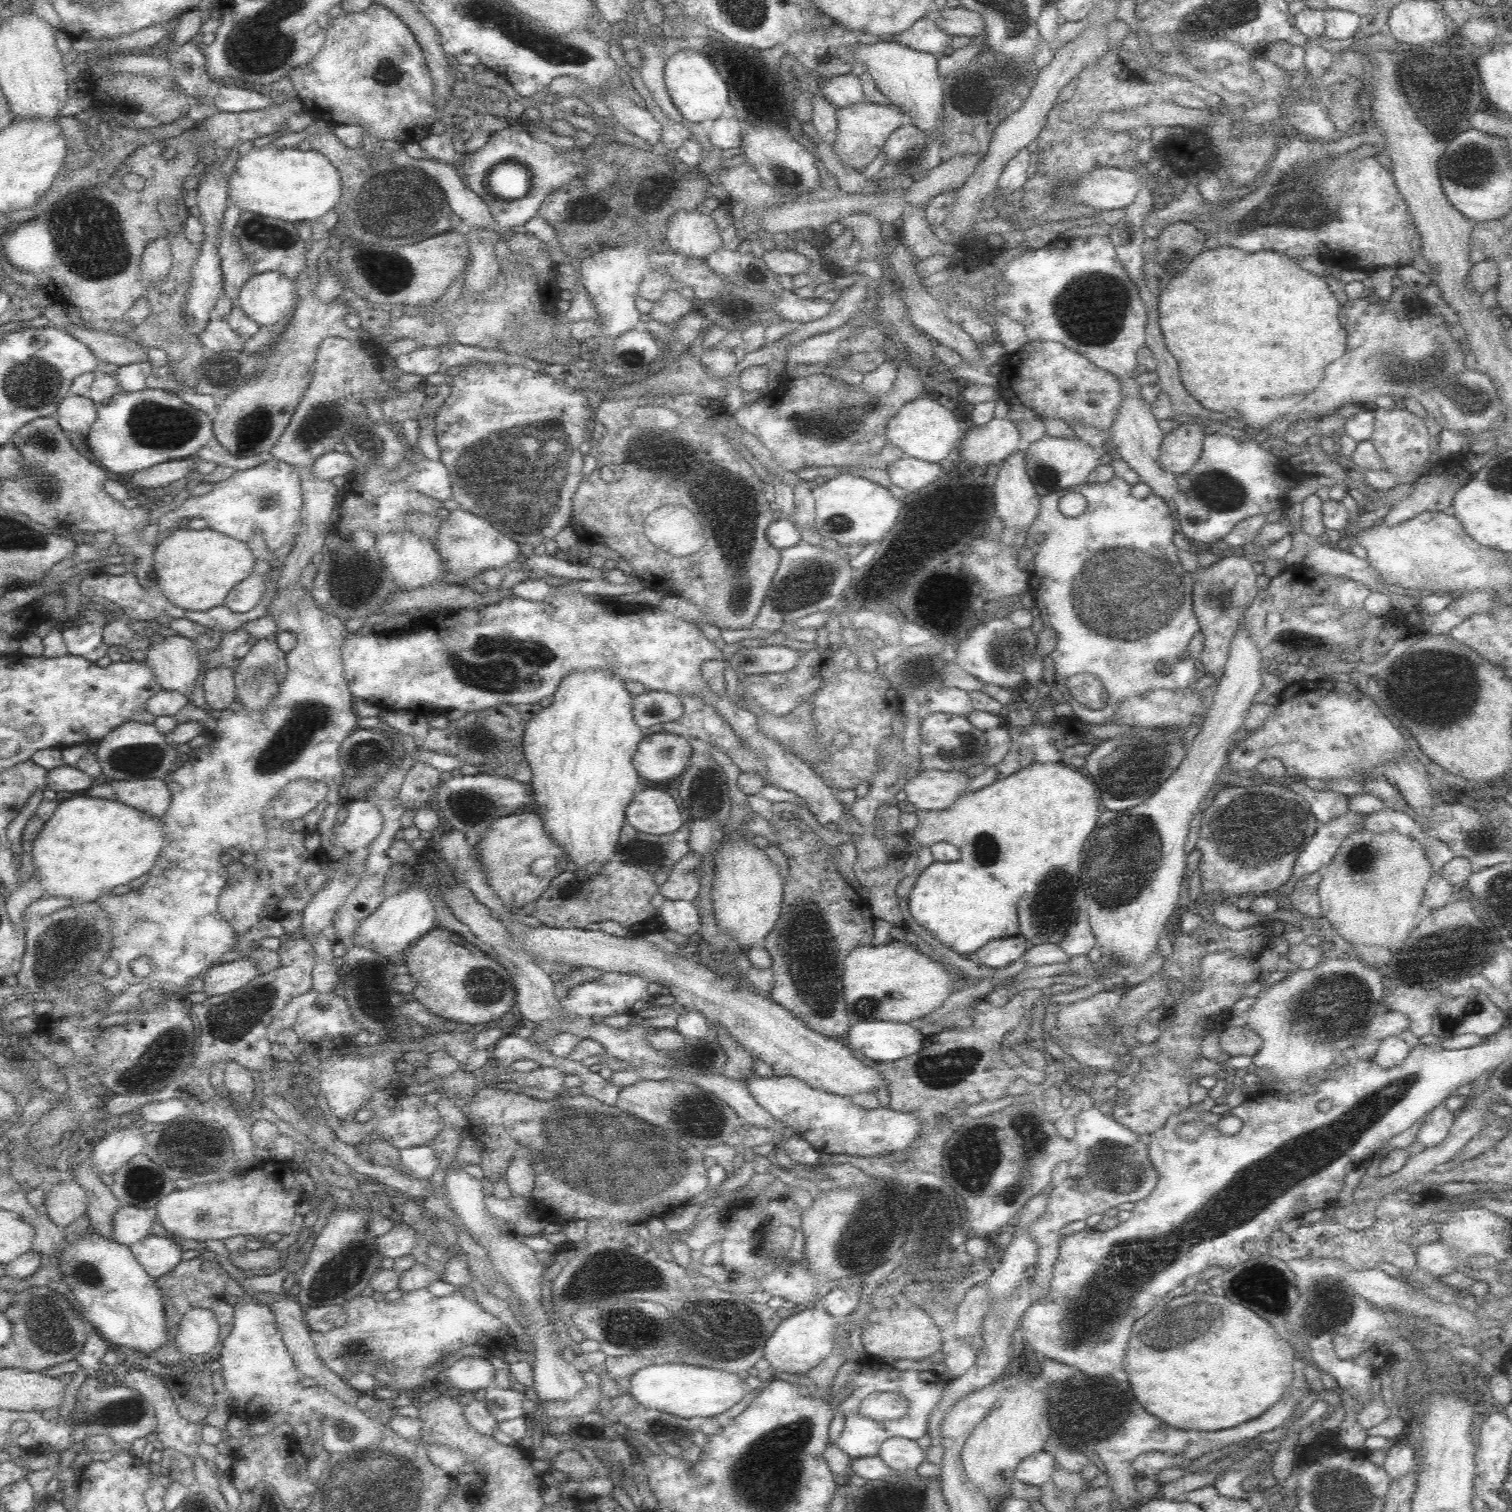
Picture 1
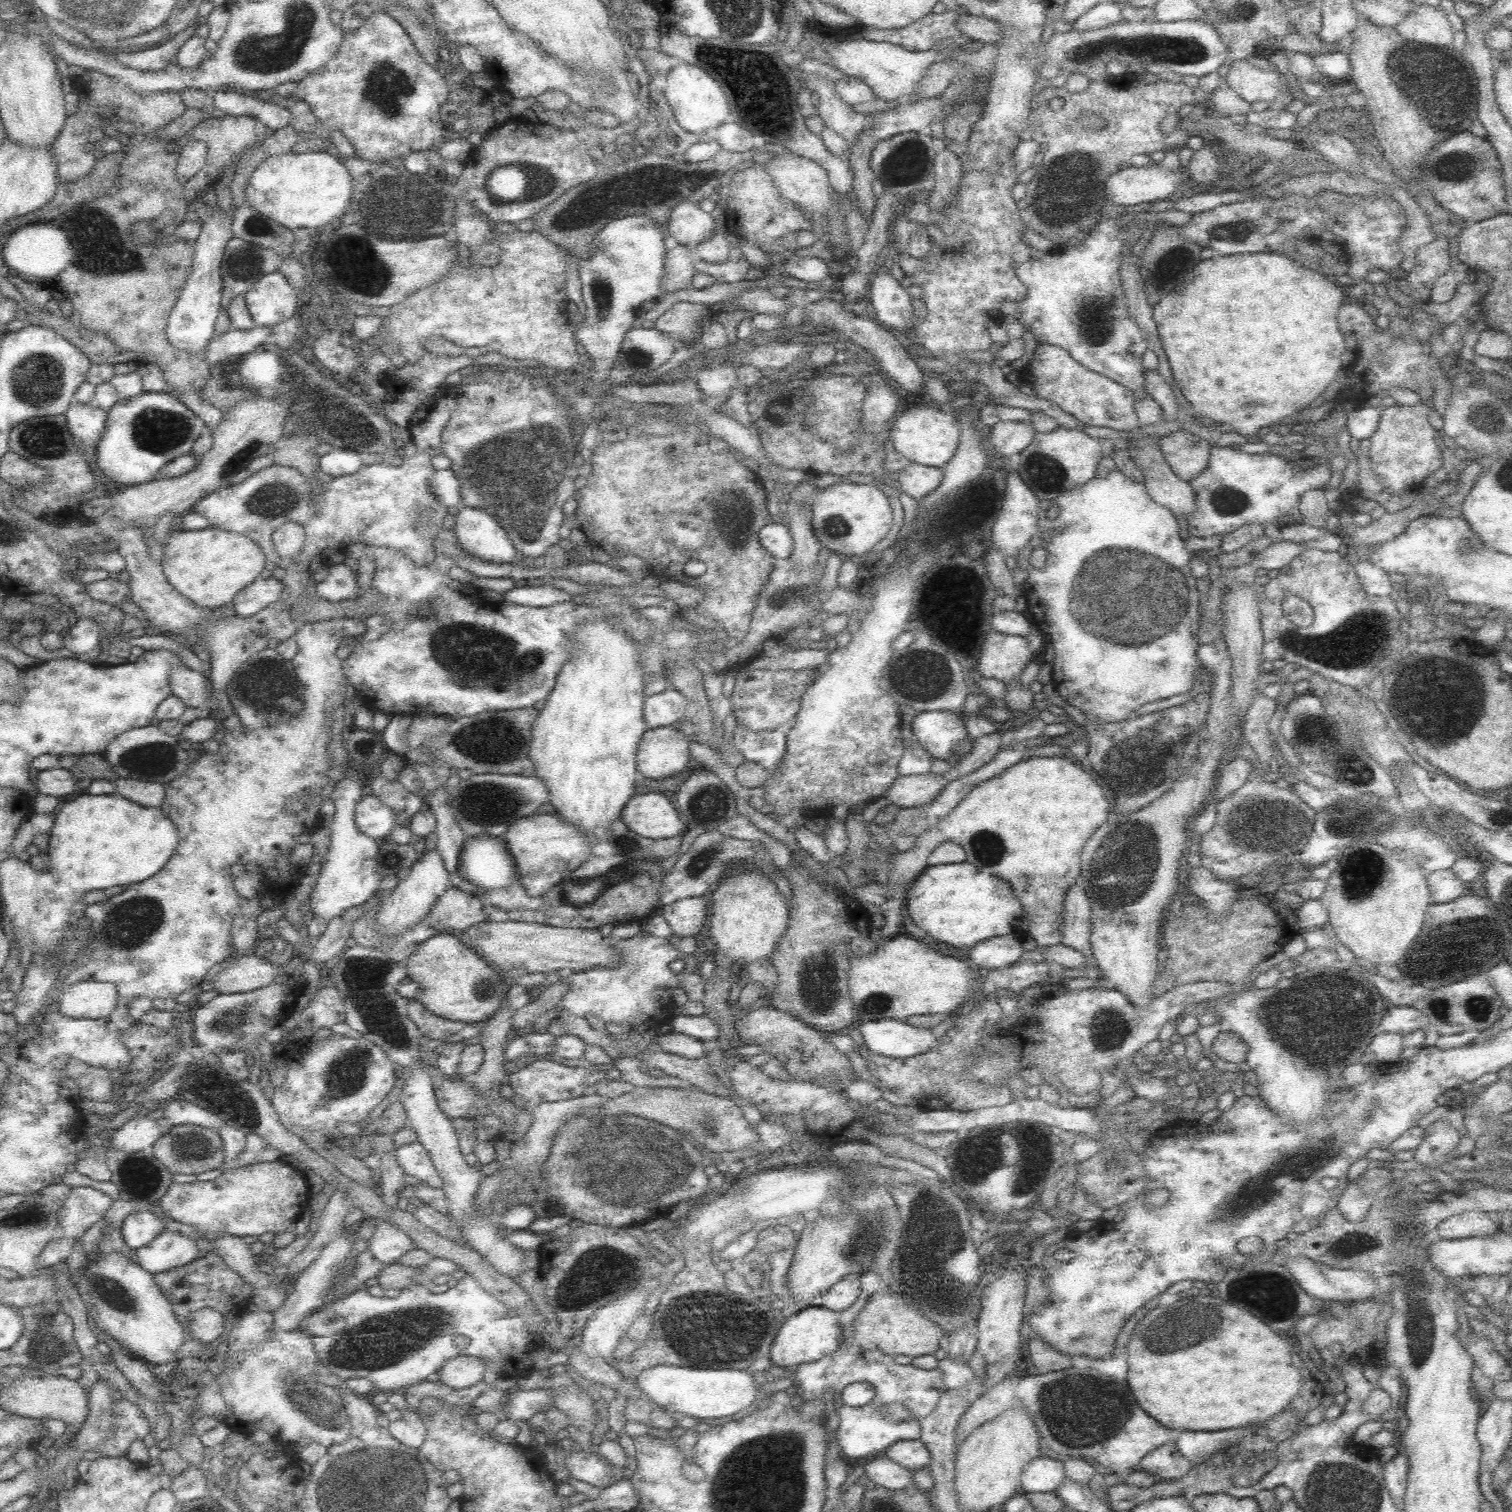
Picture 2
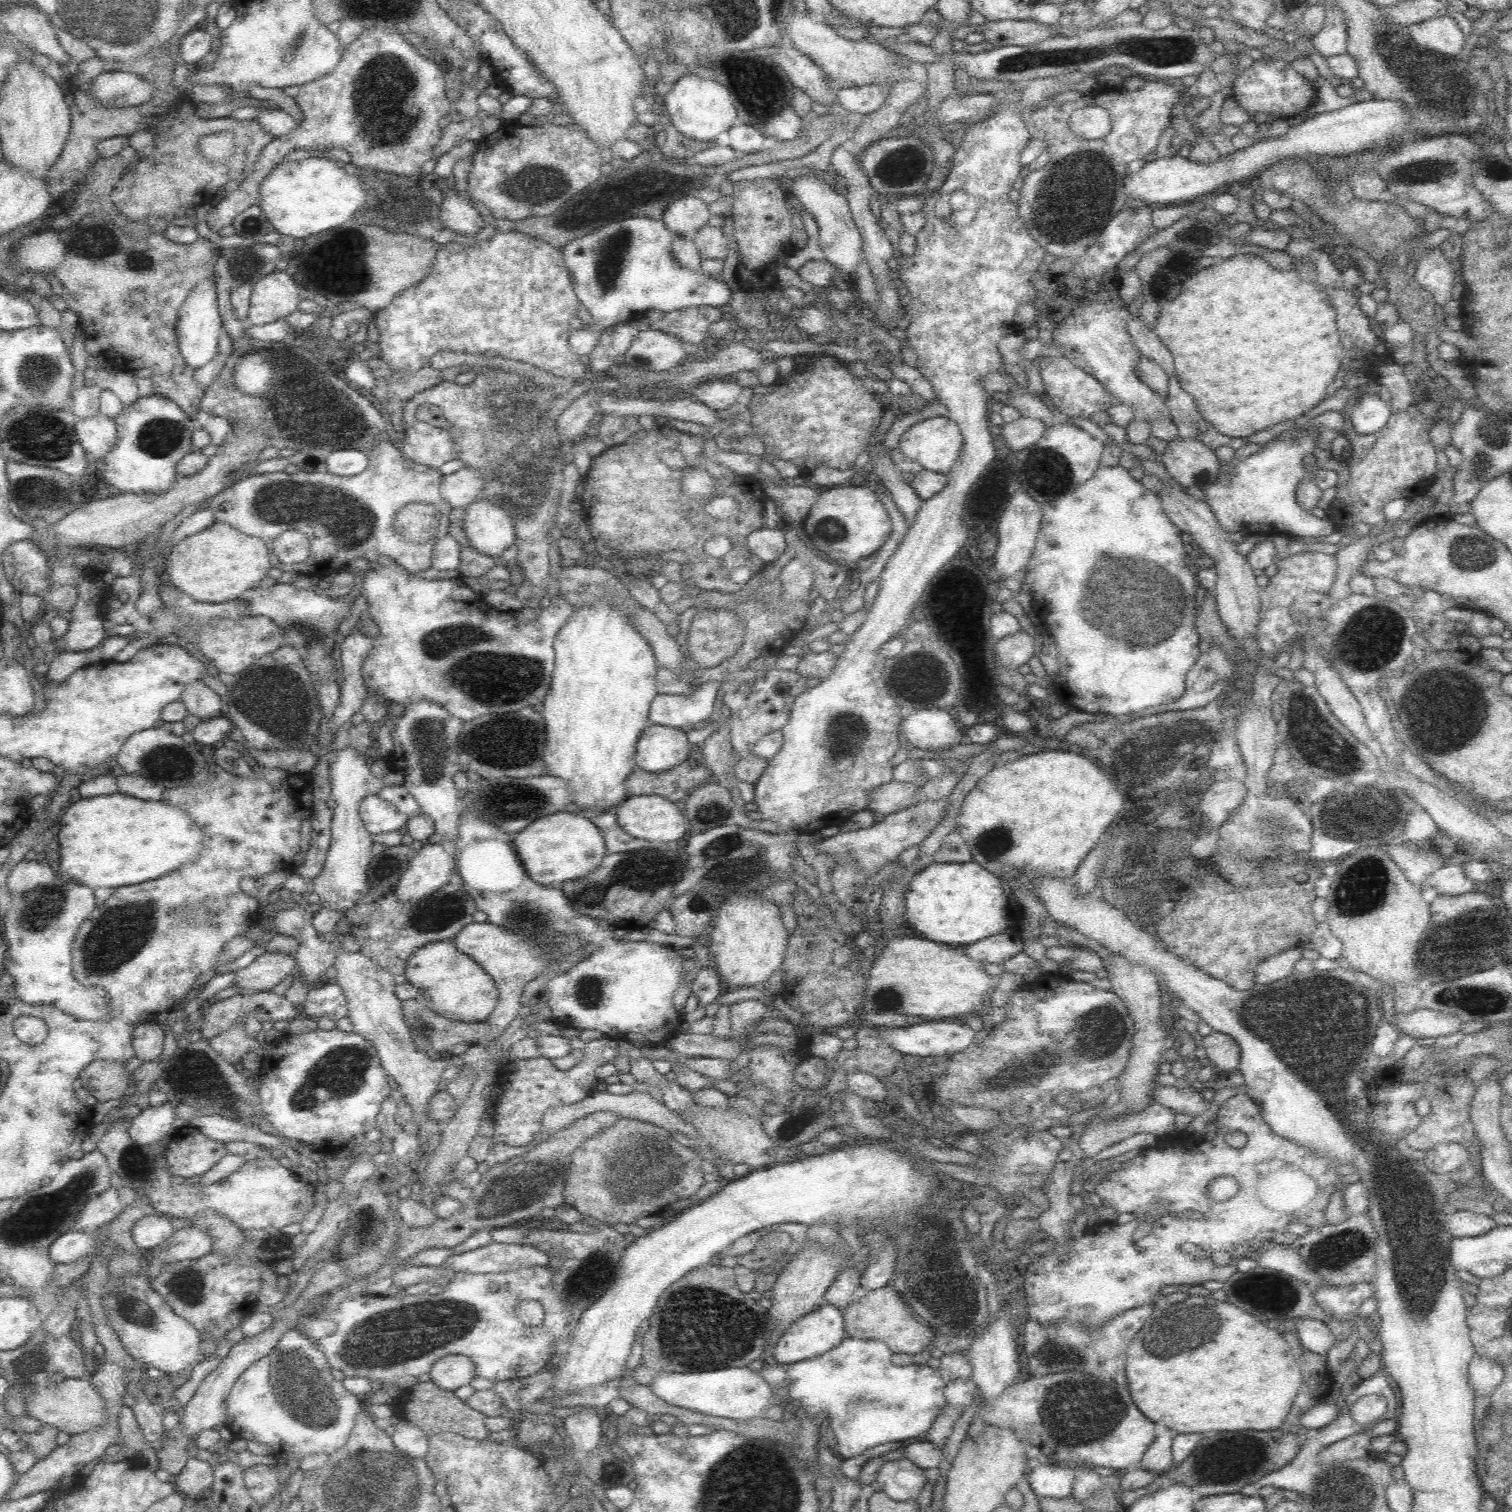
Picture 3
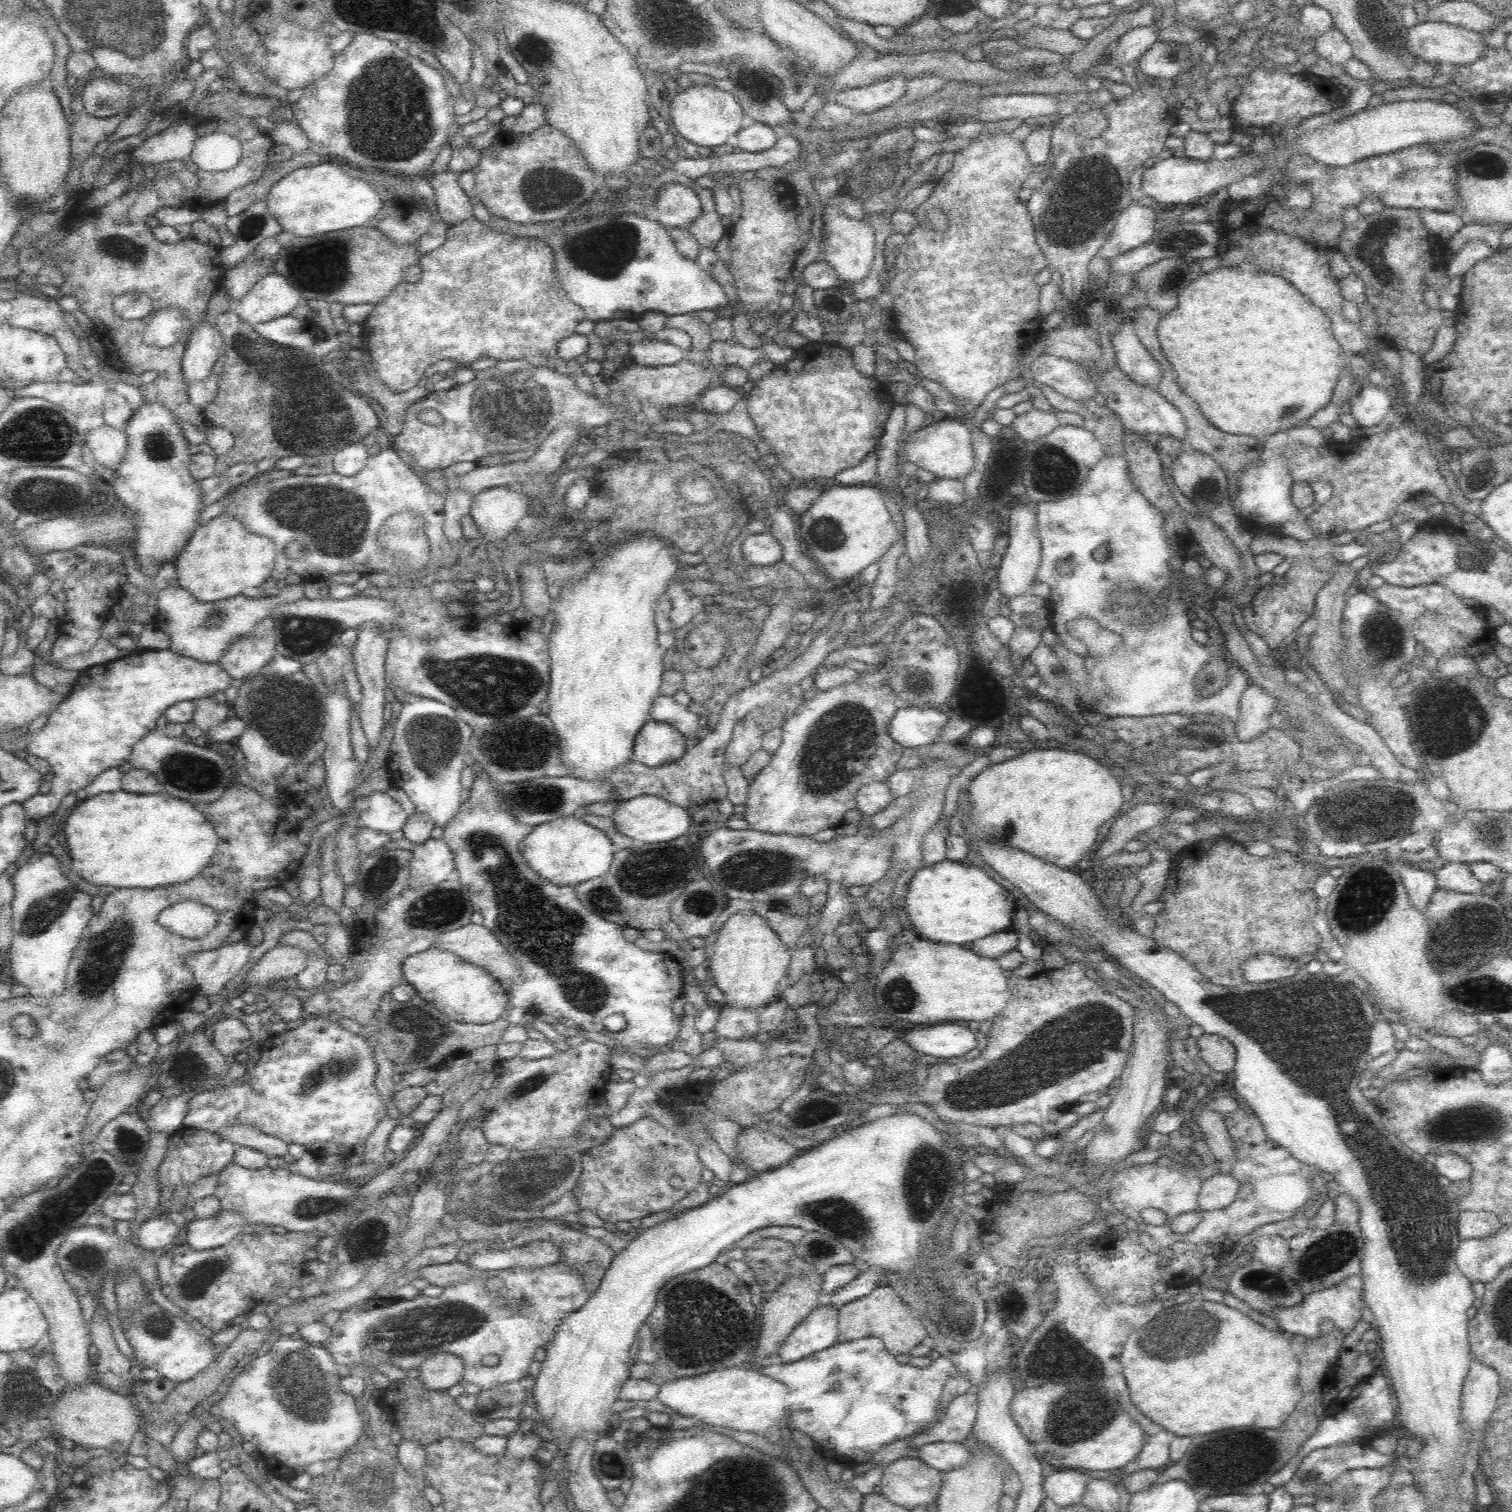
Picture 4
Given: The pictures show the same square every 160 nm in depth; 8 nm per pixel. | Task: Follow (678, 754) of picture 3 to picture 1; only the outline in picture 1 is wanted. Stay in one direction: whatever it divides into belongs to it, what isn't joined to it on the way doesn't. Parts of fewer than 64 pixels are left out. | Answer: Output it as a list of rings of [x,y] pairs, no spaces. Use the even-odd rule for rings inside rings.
[[[664,731],[654,732],[644,737],[636,747],[633,767],[641,781],[644,778],[652,782],[679,779],[693,752],[684,737]]]

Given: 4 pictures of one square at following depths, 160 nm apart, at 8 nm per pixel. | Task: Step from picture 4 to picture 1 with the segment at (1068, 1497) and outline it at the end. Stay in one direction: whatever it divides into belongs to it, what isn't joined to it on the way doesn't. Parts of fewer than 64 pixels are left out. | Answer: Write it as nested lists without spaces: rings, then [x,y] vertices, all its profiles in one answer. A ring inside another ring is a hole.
[[[1050,1448],[1043,1449],[1018,1462],[1015,1479],[1028,1485],[1040,1486],[1048,1483],[1057,1468],[1057,1462]]]

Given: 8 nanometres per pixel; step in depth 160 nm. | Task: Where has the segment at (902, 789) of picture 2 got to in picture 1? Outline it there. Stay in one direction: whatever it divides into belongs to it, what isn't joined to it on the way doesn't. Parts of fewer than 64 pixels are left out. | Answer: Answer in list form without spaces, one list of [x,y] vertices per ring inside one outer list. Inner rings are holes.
[[[924,769],[910,779],[903,790],[917,810],[942,810],[958,800],[972,777],[960,770]]]

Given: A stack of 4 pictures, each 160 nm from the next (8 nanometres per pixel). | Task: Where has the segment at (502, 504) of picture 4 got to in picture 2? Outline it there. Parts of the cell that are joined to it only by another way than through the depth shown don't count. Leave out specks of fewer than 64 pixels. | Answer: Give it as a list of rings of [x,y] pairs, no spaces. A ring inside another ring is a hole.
[[[466,507],[456,516],[454,538],[462,551],[487,563],[510,563],[516,554],[508,533],[484,510]]]

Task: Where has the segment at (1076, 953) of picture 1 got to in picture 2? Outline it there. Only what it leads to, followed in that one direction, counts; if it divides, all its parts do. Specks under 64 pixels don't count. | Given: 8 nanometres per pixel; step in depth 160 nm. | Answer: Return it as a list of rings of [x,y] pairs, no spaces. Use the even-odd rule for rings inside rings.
[[[1074,883],[1067,894],[1061,916],[1064,919],[1064,928],[1061,932],[1063,940],[1061,944],[1074,948],[1085,955],[1085,961],[1092,958],[1092,944],[1090,943],[1093,914],[1086,891],[1082,890],[1082,884]]]

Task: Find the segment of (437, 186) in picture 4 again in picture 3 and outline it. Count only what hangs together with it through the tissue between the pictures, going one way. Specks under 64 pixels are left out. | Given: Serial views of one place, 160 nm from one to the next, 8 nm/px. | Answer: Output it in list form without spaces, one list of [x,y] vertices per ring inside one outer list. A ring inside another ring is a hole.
[[[455,191],[446,194],[438,213],[442,226],[457,232],[461,239],[473,237],[485,225],[471,201]]]

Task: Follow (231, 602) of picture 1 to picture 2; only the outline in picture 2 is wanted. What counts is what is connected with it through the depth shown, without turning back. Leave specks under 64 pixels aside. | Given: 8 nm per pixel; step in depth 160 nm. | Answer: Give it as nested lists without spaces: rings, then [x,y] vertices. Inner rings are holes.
[[[258,576],[234,598],[235,616],[248,618],[262,608],[276,603],[282,594],[283,585],[280,576],[278,578],[271,576],[266,579]]]

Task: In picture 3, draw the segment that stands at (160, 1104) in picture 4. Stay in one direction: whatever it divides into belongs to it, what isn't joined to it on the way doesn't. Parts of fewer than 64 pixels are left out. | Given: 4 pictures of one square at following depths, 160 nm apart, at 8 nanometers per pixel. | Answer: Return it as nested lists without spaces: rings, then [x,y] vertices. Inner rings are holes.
[[[162,1103],[160,1106],[149,1105],[145,1109],[142,1108],[142,1112],[139,1115],[127,1121],[128,1133],[130,1133],[130,1137],[139,1145],[150,1146],[162,1140],[167,1133],[173,1133],[176,1129],[176,1126],[173,1124],[174,1118],[176,1118],[174,1106],[166,1103]]]

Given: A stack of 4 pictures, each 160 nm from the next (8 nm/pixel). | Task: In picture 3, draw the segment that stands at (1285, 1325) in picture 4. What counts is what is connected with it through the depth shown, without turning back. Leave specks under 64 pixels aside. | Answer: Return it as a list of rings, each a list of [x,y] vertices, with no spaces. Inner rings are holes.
[[[1358,1283],[1337,1287],[1318,1287],[1315,1289],[1316,1302],[1324,1309],[1325,1316],[1347,1318],[1358,1311],[1366,1298],[1374,1294],[1373,1283]],[[1297,1319],[1296,1331],[1299,1341],[1308,1355],[1312,1353],[1326,1354],[1338,1343],[1336,1335],[1324,1320]]]

